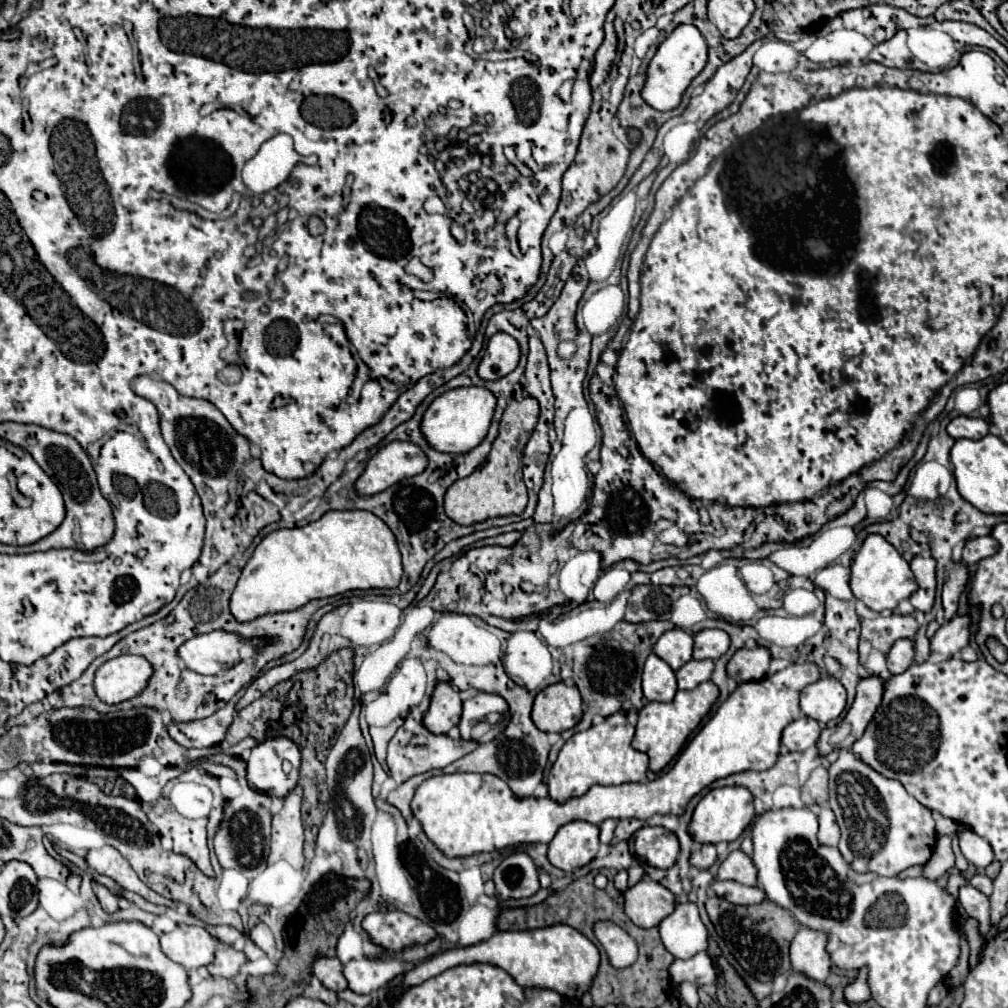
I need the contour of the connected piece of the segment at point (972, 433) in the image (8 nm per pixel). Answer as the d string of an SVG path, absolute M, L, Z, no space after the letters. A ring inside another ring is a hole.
M960 415L948 423L946 431L952 439L962 439L962 437L964 439L982 439L984 435L988 435L988 423L980 417Z

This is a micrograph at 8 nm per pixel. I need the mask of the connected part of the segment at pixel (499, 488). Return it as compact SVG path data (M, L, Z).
M524 397L522 401L512 399L506 405L500 421L498 437L492 443L492 451L488 453L484 465L480 465L480 469L476 469L472 475L452 483L452 487L446 491L444 507L446 507L446 515L452 521L460 525L472 525L488 517L512 515L524 511L528 503L528 493L522 481L522 455L536 427L538 415L540 415L540 403L534 397Z

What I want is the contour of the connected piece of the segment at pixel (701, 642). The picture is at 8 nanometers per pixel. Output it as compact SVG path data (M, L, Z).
M704 629L694 635L694 659L718 659L730 647L730 637L722 629Z

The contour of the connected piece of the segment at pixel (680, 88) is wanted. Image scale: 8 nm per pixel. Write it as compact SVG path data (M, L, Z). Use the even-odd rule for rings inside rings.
M678 25L658 47L656 55L652 57L648 71L646 71L646 83L642 89L642 97L644 101L658 109L658 111L670 111L674 107L680 105L682 93L686 91L686 87L690 85L690 81L704 69L708 59L708 47L706 41L702 37L702 33L698 31L698 27L694 25Z

